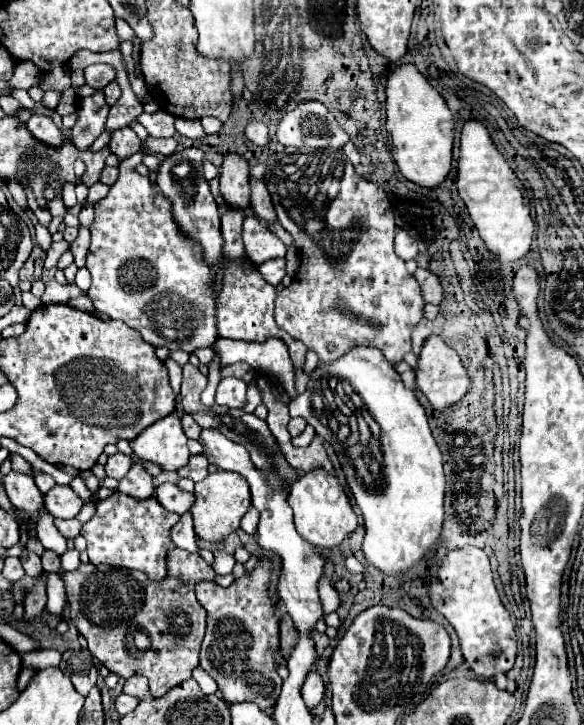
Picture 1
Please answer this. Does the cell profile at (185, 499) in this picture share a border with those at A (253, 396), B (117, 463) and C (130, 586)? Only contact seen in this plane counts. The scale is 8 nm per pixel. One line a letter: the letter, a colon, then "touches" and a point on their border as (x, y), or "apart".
A: apart
B: apart
C: apart

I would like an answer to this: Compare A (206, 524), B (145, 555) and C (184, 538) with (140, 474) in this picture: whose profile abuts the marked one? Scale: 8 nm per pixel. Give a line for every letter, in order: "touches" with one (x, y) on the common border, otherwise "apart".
A: apart
B: touches (135, 497)
C: apart

